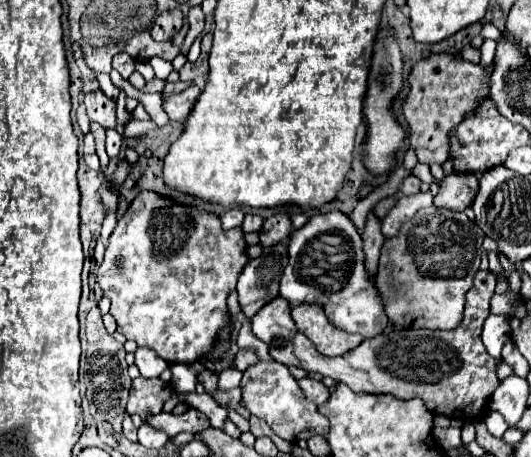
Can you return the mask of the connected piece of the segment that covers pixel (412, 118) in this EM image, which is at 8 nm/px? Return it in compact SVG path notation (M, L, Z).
M445 53L421 59L413 67L413 71L409 75L411 91L409 91L409 97L405 101L403 111L405 111L405 119L407 119L407 125L409 125L411 147L417 149L419 163L431 165L433 161L435 163L445 163L449 159L449 133L451 133L451 129L455 125L459 125L459 121L465 119L467 113L475 111L479 101L489 97L489 77L491 77L491 71L493 71L491 67L489 69L481 69L479 65L463 61L459 55L445 55Z

